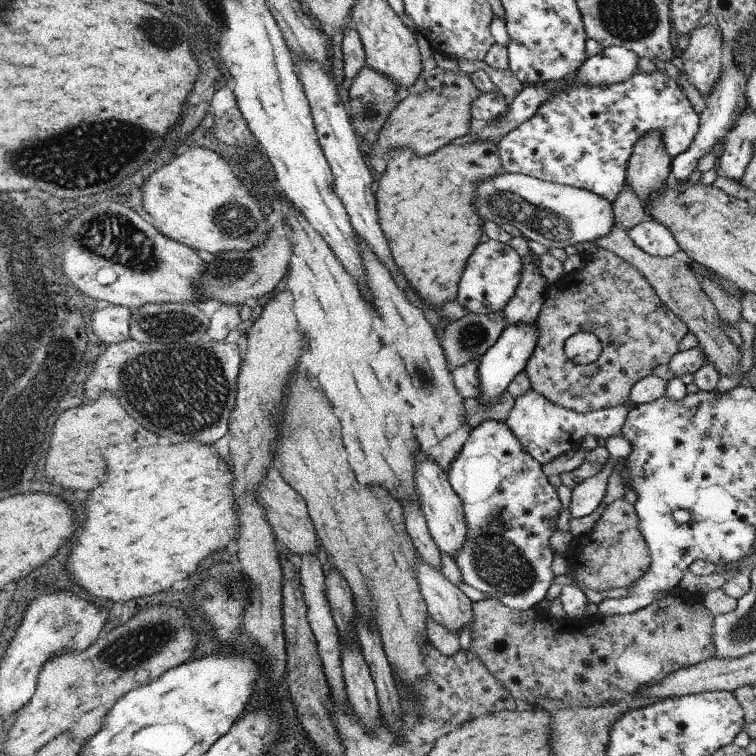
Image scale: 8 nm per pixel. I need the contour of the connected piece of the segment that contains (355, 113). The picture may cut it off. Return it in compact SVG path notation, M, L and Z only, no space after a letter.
M364 65L353 78L349 88L350 100L348 102L350 102L351 123L354 132L364 136L373 130L378 135L402 96L399 86L389 76L378 72L371 66Z

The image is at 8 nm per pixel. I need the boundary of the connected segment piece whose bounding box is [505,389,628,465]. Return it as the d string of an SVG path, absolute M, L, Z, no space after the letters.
M528 389L524 394L515 398L514 406L505 423L518 437L528 454L543 465L560 457L564 454L563 452L580 449L583 438L590 434L596 434L597 439L604 438L606 440L610 436L620 435L620 429L627 421L627 416L628 410L622 406L610 408L610 410L602 409L596 414L577 413L548 400L534 389Z

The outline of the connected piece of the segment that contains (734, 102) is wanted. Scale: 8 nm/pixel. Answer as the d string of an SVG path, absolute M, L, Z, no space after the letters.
M730 64L726 72L722 72L722 76L714 83L712 92L708 96L704 96L704 111L699 115L699 129L695 139L692 141L690 148L673 158L671 162L671 171L679 181L687 181L690 174L696 170L698 160L706 154L711 148L717 148L724 139L728 128L730 128L737 119L737 116L746 108L746 91L747 78L745 72L737 65Z

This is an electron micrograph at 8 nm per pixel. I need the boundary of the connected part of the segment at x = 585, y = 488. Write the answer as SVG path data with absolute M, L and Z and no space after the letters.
M609 458L603 471L579 482L572 491L569 509L574 518L592 514L606 496L606 484L611 475L616 459Z

